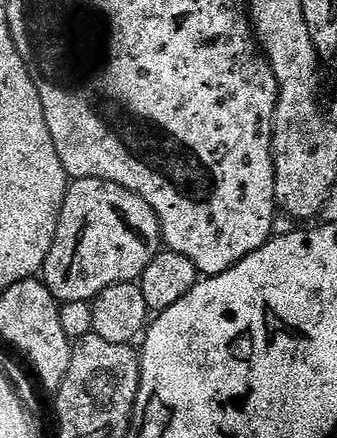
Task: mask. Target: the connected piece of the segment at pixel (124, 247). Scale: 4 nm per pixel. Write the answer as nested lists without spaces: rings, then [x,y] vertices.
[[[98,178],[72,180],[60,211],[60,221],[52,249],[42,269],[42,282],[61,305],[84,303],[87,305],[110,287],[139,281],[144,275],[146,266],[150,266],[150,262],[161,248],[160,220],[152,207],[142,198],[138,198],[138,194],[109,180]]]

